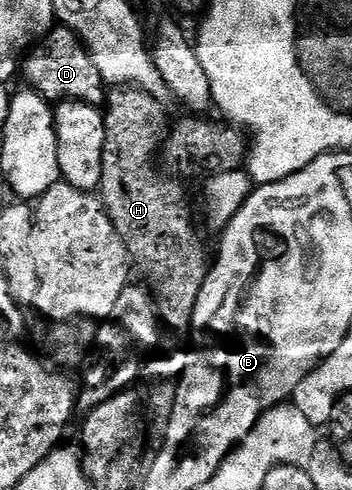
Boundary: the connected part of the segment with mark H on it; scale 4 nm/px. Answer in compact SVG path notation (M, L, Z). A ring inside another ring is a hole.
M134 84L113 88L107 94L102 109L106 143L98 196L126 247L131 264L140 268L147 288L155 296L163 328L187 334L202 283L208 278L210 253L200 242L181 182L158 168L158 154L170 128L164 108L165 102L154 99L154 95Z

